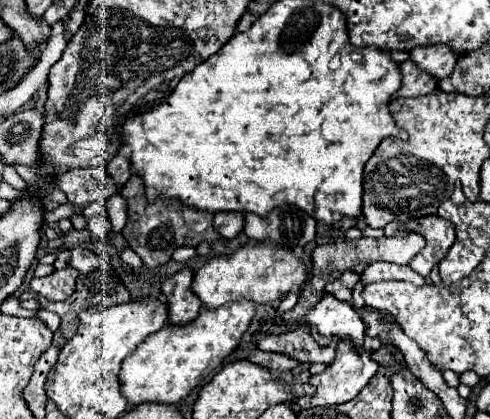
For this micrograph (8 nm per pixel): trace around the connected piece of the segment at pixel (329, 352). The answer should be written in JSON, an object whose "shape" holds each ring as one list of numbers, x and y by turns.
{"shape":[[299,325,293,331,281,335,269,335,265,339,259,339,257,349,289,355,295,357,299,363,331,363,335,357,335,347,319,347,313,341,311,329,307,329,307,325]]}

